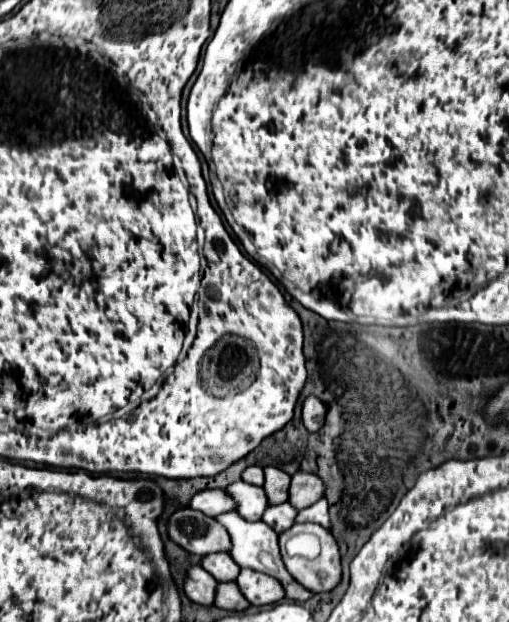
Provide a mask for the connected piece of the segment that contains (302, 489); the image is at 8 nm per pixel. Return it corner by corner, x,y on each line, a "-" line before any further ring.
297,470
297,474
291,476
291,484
289,484
289,504
297,510
311,506
313,502
317,502
319,498
323,498
323,482
319,476
309,474
309,472
301,472

